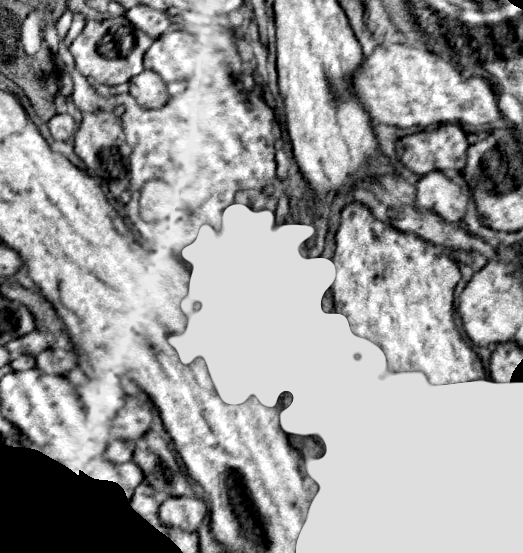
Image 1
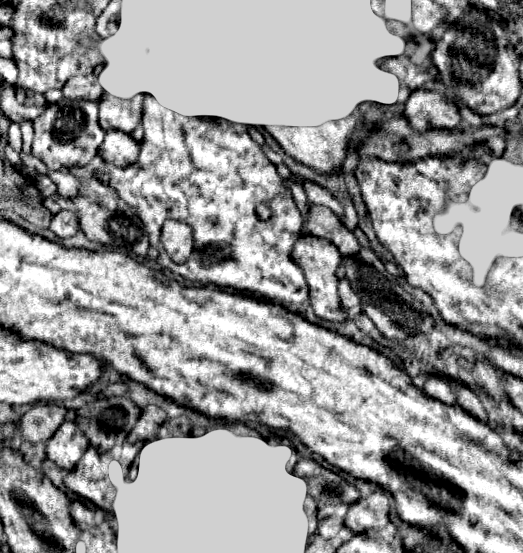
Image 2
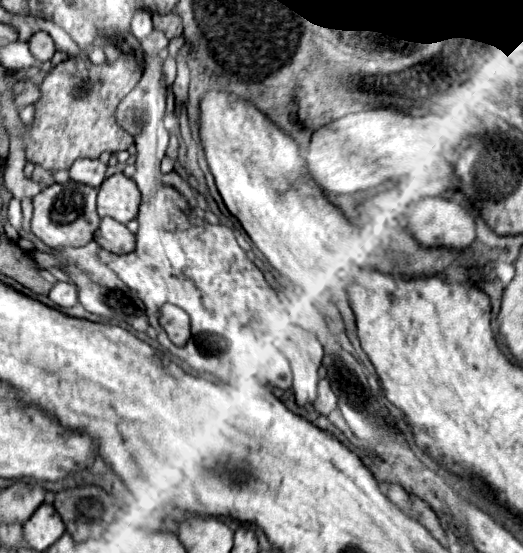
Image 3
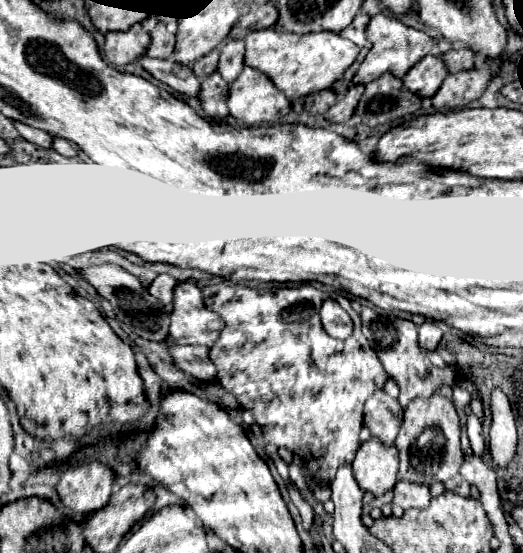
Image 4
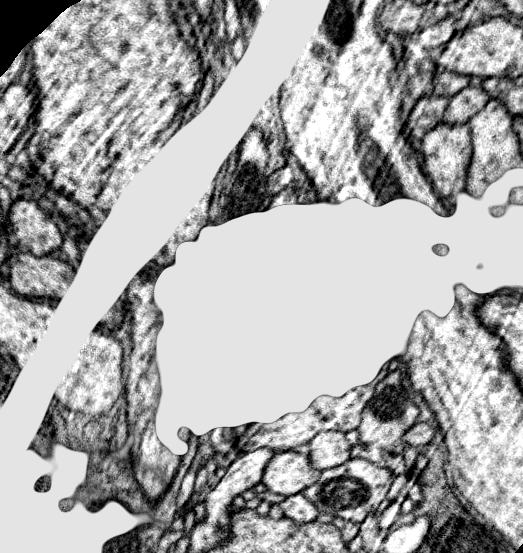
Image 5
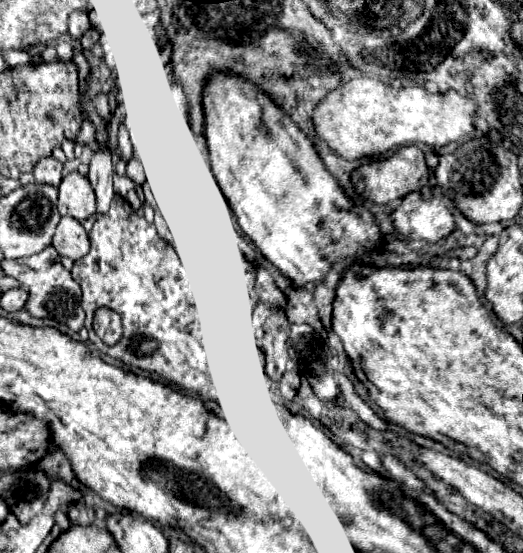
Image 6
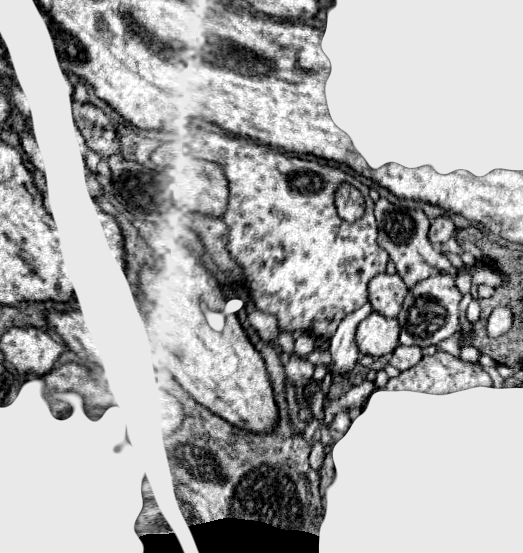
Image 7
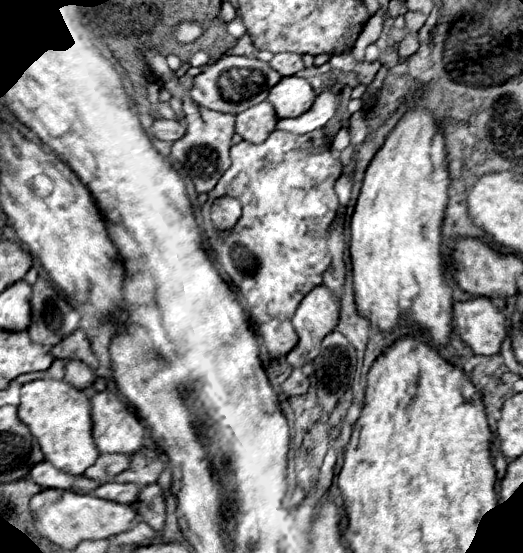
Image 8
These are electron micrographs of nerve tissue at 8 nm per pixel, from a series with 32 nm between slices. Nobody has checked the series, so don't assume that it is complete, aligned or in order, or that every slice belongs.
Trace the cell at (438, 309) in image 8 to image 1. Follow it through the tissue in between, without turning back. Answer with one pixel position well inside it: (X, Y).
(316, 47)

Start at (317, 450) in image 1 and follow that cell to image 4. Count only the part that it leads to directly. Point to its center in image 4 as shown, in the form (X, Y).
(61, 145)

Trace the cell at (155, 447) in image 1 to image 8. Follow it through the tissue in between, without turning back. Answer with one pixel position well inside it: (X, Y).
(151, 508)

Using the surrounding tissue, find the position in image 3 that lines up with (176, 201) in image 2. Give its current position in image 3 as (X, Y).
(174, 289)

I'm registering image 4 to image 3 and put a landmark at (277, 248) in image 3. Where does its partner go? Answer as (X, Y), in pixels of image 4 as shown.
(217, 433)

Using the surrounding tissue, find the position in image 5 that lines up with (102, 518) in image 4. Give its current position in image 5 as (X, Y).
(28, 261)

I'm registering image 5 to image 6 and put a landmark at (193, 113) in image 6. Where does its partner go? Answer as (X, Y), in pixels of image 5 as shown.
(181, 469)

